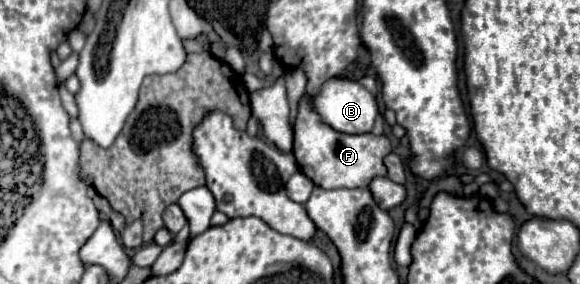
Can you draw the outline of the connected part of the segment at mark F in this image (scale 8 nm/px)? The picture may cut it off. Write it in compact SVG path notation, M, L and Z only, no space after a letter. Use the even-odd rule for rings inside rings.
M303 95L297 107L295 119L295 145L293 155L297 159L299 169L323 189L339 189L339 187L367 187L373 177L383 177L383 155L391 153L391 141L381 135L375 137L373 133L365 135L345 135L323 123L321 115L313 107L313 97Z

